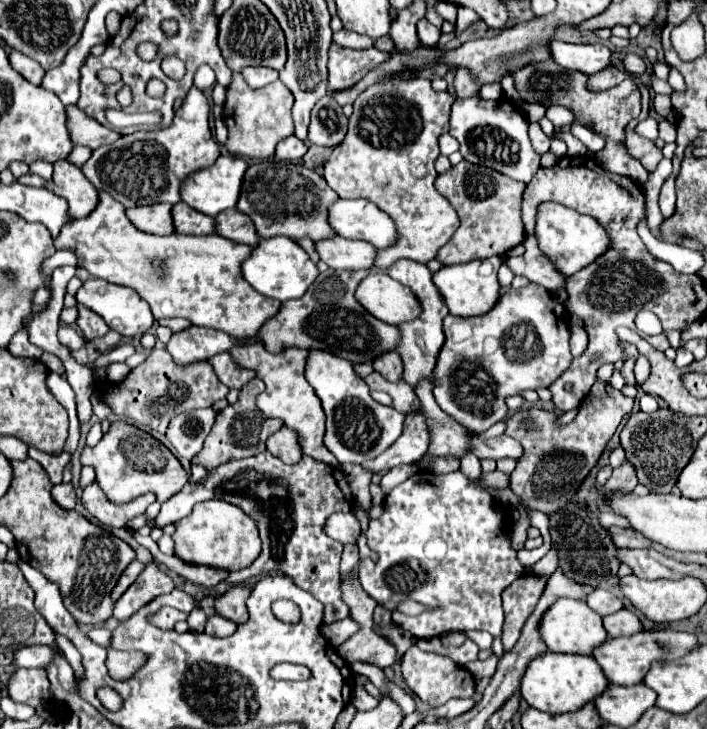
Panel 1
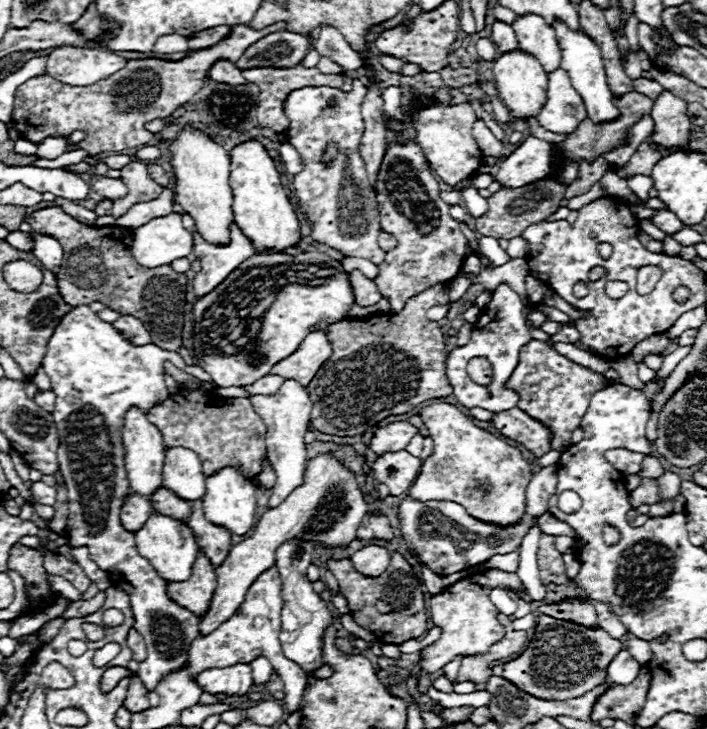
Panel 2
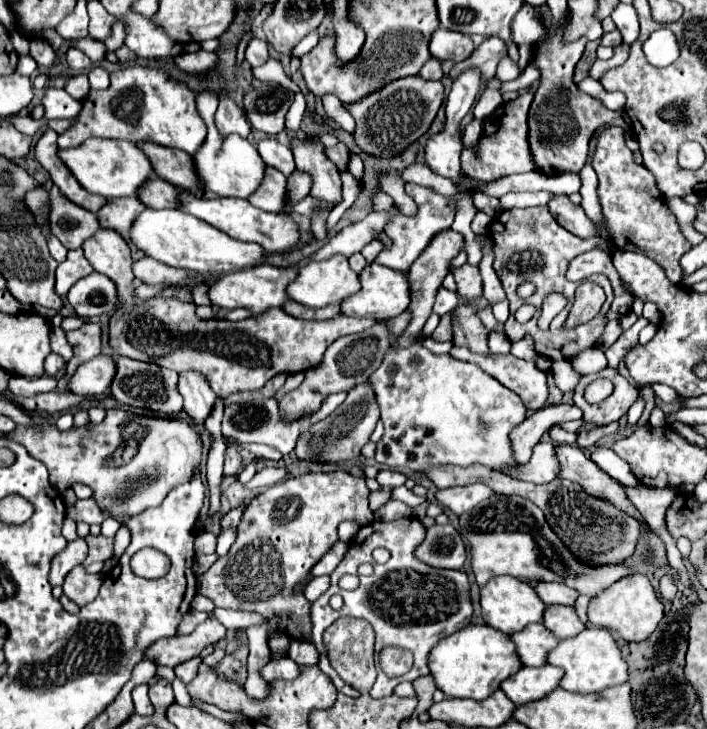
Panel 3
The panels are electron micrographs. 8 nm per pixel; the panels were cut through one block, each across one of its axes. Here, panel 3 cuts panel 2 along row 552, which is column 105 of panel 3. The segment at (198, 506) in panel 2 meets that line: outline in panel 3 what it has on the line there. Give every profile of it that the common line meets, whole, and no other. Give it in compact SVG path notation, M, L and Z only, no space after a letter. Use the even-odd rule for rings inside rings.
M118 198L102 206L96 212L96 218L102 228L112 228L128 236L134 220L142 210L146 210L146 206L140 202L140 198Z

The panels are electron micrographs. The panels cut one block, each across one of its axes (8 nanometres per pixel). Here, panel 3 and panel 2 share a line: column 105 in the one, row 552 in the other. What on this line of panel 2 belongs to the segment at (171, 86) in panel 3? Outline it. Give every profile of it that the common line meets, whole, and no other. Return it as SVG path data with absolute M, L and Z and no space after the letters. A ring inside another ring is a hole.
M84 304L74 306L60 320L58 328L48 340L44 354L44 372L50 378L52 390L56 394L56 406L52 416L60 434L58 460L68 488L68 504L70 504L70 514L66 524L68 542L72 546L88 546L90 558L110 574L116 588L122 588L130 596L130 604L134 612L134 628L144 636L148 650L148 658L138 666L138 678L146 684L148 690L154 690L154 686L166 672L184 666L186 650L190 648L192 640L198 636L198 618L190 610L178 606L174 600L168 598L166 580L162 580L154 570L154 566L138 554L134 544L134 534L124 530L124 526L120 524L120 508L126 494L130 492L126 470L124 470L124 448L122 448L124 414L130 406L138 406L140 410L148 412L148 408L152 408L156 402L168 396L168 388L164 386L164 370L162 370L162 362L166 361L217 388L208 373L198 365L185 365L178 352L162 350L156 344L134 346L128 338L124 338L122 332L118 332L112 324L100 320Z

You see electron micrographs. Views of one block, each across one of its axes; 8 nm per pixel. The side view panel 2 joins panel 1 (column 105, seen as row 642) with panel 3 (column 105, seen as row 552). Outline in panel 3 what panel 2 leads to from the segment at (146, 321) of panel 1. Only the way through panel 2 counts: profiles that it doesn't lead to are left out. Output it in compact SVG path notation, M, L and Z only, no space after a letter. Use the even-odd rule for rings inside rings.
M92 272L90 276L78 280L70 288L68 302L82 318L92 318L104 312L112 312L118 306L116 284L104 274Z

